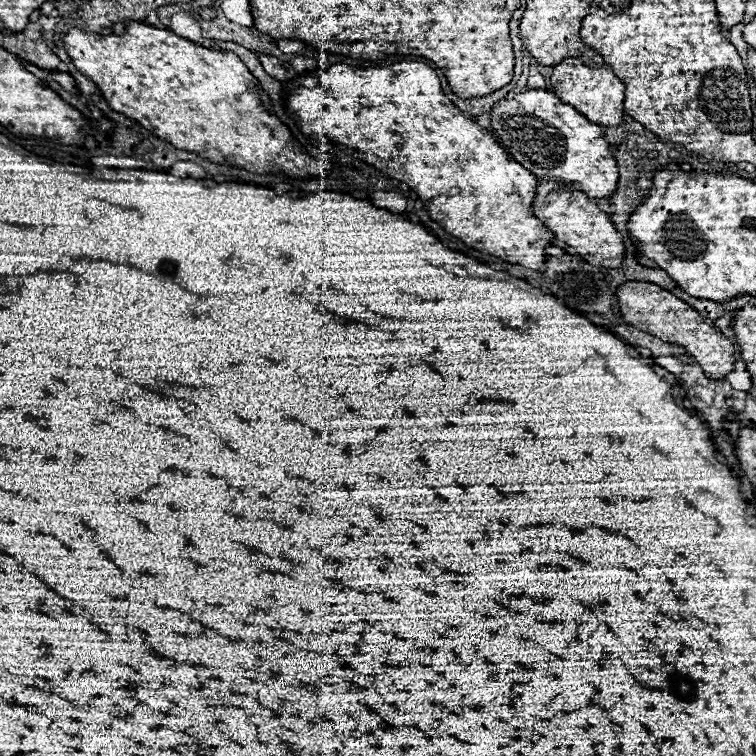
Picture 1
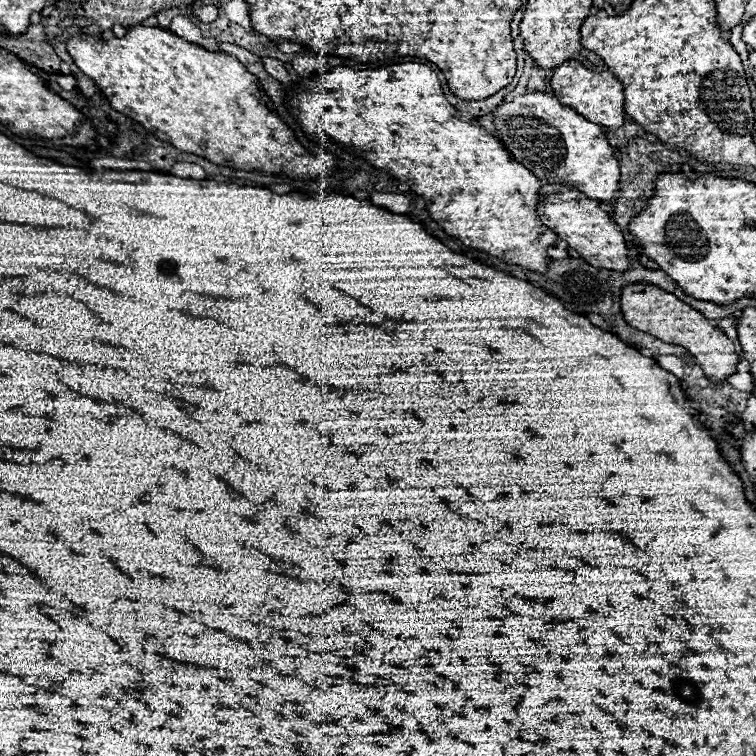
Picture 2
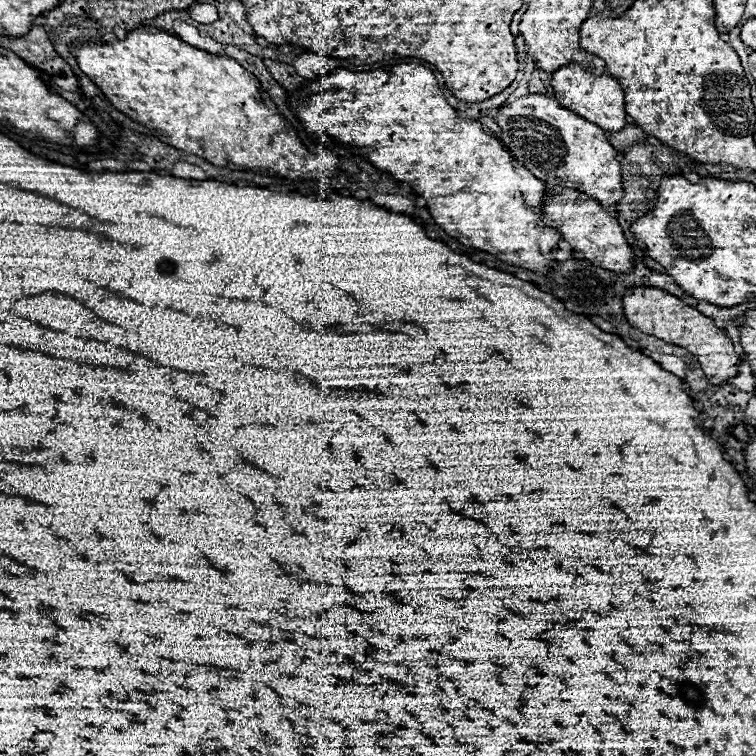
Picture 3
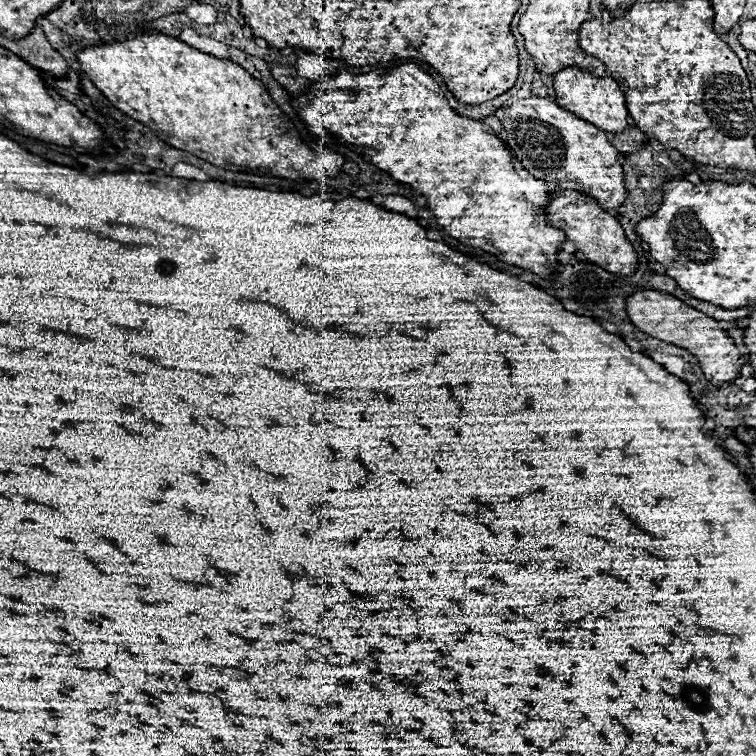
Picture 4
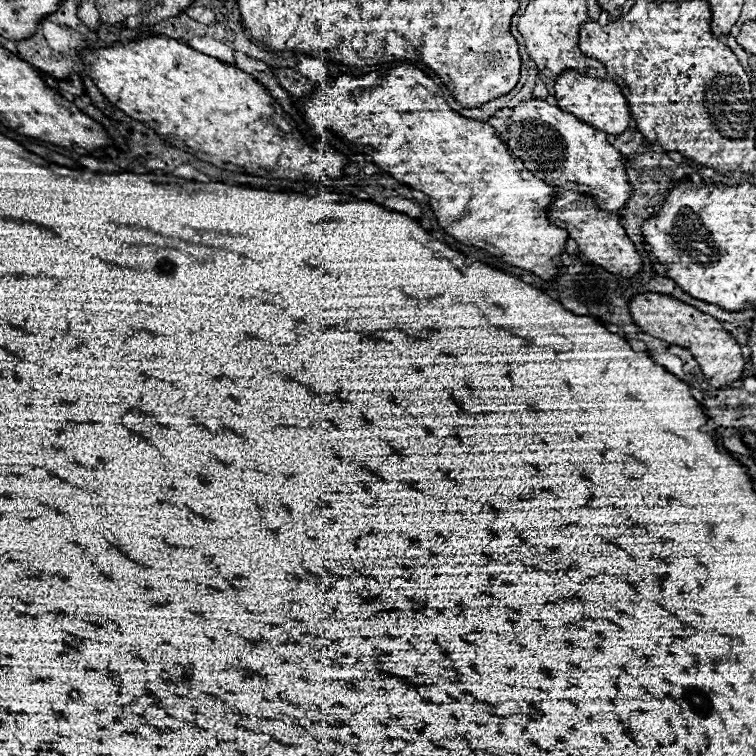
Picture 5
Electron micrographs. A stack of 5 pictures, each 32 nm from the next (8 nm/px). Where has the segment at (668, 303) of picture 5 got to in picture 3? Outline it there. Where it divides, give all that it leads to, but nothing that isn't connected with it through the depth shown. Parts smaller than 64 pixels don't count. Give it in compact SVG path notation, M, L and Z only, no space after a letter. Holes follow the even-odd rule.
M652 286L628 288L624 292L622 304L624 304L624 316L630 322L630 326L634 326L650 336L656 336L668 344L676 344L676 346L682 346L688 352L692 352L698 358L706 378L712 384L720 386L728 378L738 374L740 356L736 354L732 340L726 336L726 332L722 328L714 326L714 322L710 318L706 318L702 312L698 312L696 308L692 308L692 306L684 304L682 300L678 300L676 296L672 296L660 288L652 288Z

